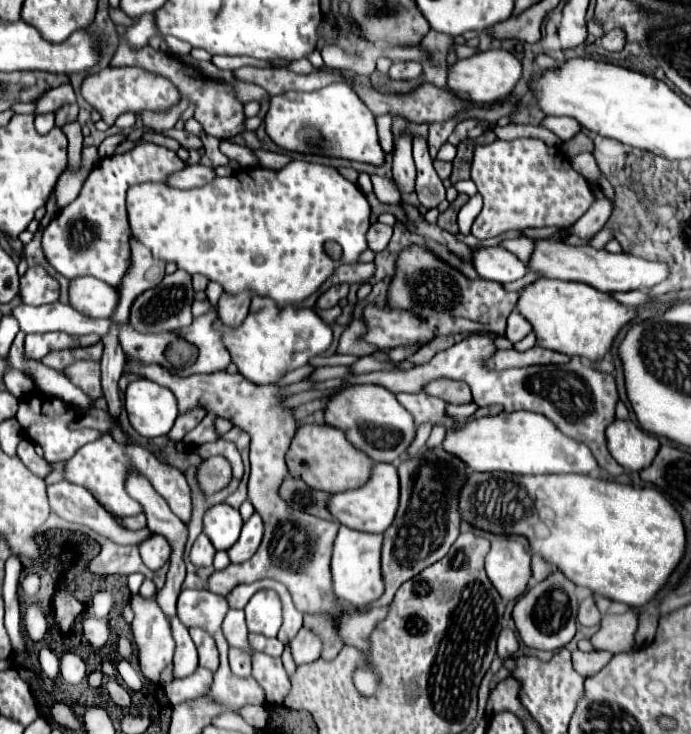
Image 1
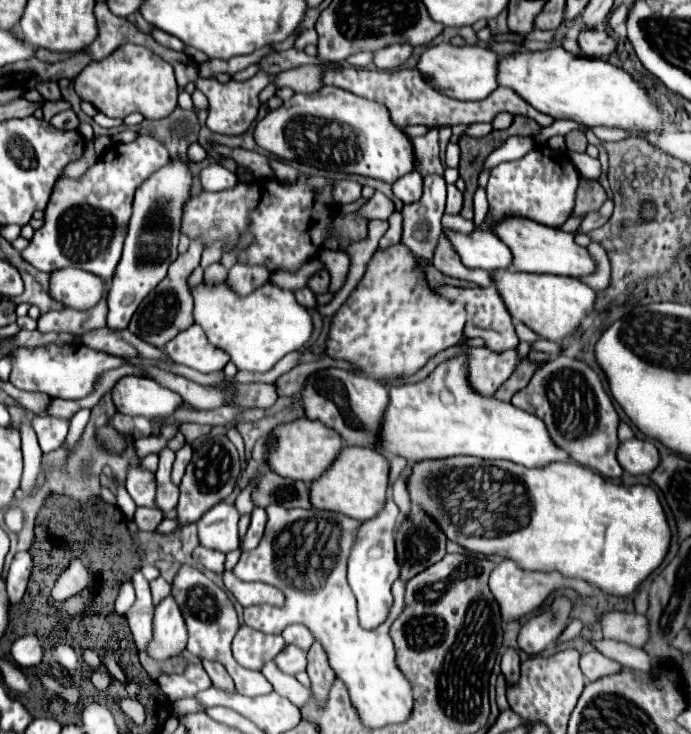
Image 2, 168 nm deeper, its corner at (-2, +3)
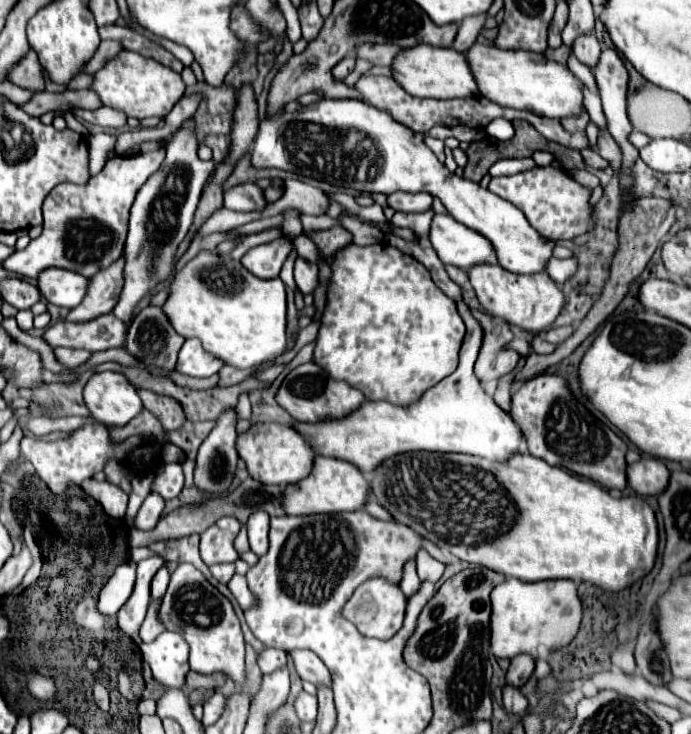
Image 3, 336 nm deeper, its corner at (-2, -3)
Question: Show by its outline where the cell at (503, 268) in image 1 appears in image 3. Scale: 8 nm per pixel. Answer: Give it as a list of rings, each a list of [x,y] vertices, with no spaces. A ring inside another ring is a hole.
[[[436,214],[430,228],[430,242],[444,264],[472,268],[476,264],[498,264],[494,246],[448,214]]]

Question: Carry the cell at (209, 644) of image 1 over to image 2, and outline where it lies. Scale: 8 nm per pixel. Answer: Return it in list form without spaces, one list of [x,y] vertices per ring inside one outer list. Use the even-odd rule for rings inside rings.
[[[208,660],[202,662],[202,664],[204,664],[204,670],[208,672],[208,676],[210,676],[210,680],[212,680],[214,686],[222,688],[224,692],[236,692],[232,678],[228,676],[228,672],[226,672],[226,668],[224,668],[222,664],[218,664],[218,662],[208,662]]]

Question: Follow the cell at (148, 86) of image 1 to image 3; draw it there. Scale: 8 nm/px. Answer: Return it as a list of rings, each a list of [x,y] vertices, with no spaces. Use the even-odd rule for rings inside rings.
[[[120,50],[116,58],[106,62],[104,68],[94,74],[94,82],[90,86],[90,90],[96,92],[98,98],[102,100],[102,106],[120,110],[126,116],[132,116],[138,120],[150,118],[150,116],[166,118],[172,106],[182,98],[184,88],[186,86],[180,74],[162,66],[160,62],[154,62],[152,58],[144,58],[142,54],[130,52],[130,50]]]

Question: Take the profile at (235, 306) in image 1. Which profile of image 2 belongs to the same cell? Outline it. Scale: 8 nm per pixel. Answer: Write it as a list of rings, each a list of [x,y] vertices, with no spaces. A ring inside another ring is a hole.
[[[234,264],[228,272],[230,286],[242,296],[250,294],[260,284],[266,284],[268,278],[270,278],[270,272],[266,268],[250,266],[250,264]]]

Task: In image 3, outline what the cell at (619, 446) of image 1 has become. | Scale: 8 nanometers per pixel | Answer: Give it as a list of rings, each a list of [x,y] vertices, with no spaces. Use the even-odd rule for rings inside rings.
[[[642,456],[638,462],[628,464],[626,474],[628,486],[640,496],[658,496],[670,478],[666,464],[650,456]]]

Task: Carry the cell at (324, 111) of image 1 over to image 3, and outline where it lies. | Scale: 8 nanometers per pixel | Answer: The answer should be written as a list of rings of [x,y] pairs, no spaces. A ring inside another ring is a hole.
[[[322,98],[292,114],[274,114],[260,122],[252,146],[256,168],[280,168],[332,186],[360,192],[428,192],[442,200],[450,216],[486,236],[498,254],[498,264],[514,274],[538,274],[546,270],[556,242],[540,236],[508,200],[498,198],[480,184],[454,176],[424,144],[424,134],[414,132],[356,98]]]

